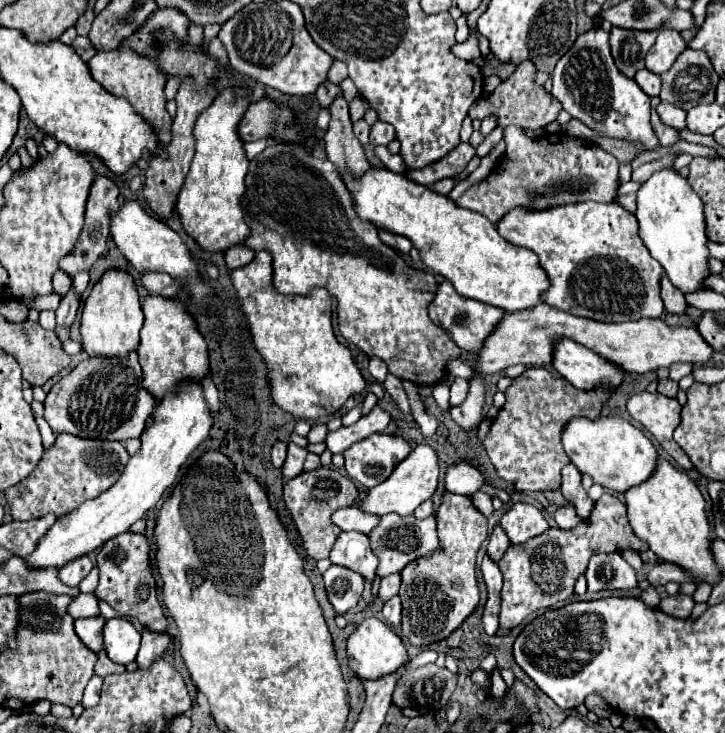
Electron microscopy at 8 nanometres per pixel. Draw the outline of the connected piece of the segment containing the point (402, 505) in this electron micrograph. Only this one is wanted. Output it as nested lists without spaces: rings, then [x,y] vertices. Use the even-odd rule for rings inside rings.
[[[418,445],[396,469],[394,473],[380,485],[366,491],[366,497],[356,503],[356,507],[370,515],[412,515],[414,509],[432,497],[438,485],[438,455],[430,445]]]

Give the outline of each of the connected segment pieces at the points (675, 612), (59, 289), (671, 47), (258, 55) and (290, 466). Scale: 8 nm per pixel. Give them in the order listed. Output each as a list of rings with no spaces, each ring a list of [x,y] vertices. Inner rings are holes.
[[[672,595],[672,597],[664,597],[658,605],[658,609],[670,617],[678,617],[678,619],[688,619],[692,613],[694,601],[690,595]]]
[[[56,271],[56,273],[52,275],[52,289],[54,289],[54,293],[58,293],[58,295],[66,295],[66,291],[70,289],[70,283],[72,283],[72,277],[66,275],[64,271]]]
[[[664,29],[658,33],[656,43],[646,55],[646,69],[652,73],[664,73],[672,67],[676,57],[686,49],[686,41],[678,31]]]
[[[248,3],[242,11],[238,11],[222,25],[218,37],[228,51],[230,67],[256,79],[264,87],[302,97],[314,95],[318,85],[328,81],[328,69],[334,59],[326,51],[316,47],[304,27],[304,17],[296,3]]]
[[[288,443],[288,455],[286,455],[286,461],[282,465],[282,477],[284,479],[292,479],[292,477],[300,475],[306,455],[308,455],[306,449],[298,447],[296,443]]]

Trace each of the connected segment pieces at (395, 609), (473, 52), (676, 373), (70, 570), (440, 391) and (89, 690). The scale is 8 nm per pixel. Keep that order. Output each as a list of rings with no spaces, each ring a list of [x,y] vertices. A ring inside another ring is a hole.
[[[392,597],[390,601],[384,603],[384,609],[382,609],[382,615],[384,615],[384,621],[388,625],[400,625],[400,597]]]
[[[470,35],[470,39],[466,43],[454,43],[452,45],[452,53],[456,57],[462,57],[462,59],[472,59],[472,57],[478,57],[480,55],[480,49],[478,49],[478,41]]]
[[[674,363],[674,365],[670,365],[670,379],[680,381],[682,377],[690,375],[690,373],[692,373],[692,369],[694,369],[694,365],[692,365],[692,363]]]
[[[88,555],[80,557],[80,559],[74,559],[72,563],[64,565],[58,575],[60,575],[60,581],[66,583],[66,585],[72,585],[72,587],[78,587],[78,583],[90,573],[92,569],[92,561]]]
[[[438,384],[434,387],[434,389],[435,390],[433,391],[432,396],[435,399],[438,406],[443,410],[449,410],[451,408],[449,404],[449,387],[443,384]]]
[[[92,675],[92,679],[90,679],[88,685],[86,685],[82,705],[84,705],[84,707],[94,707],[94,705],[98,703],[98,699],[100,699],[100,689],[102,689],[102,677]]]

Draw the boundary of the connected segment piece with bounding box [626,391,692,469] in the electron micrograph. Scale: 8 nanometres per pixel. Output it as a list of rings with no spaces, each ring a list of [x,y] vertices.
[[[642,391],[642,393],[636,393],[628,399],[626,409],[634,421],[642,423],[658,439],[662,449],[682,469],[692,469],[688,455],[672,439],[672,433],[680,423],[680,411],[682,411],[682,407],[678,405],[676,399],[664,397],[660,393],[652,395],[648,391]]]

